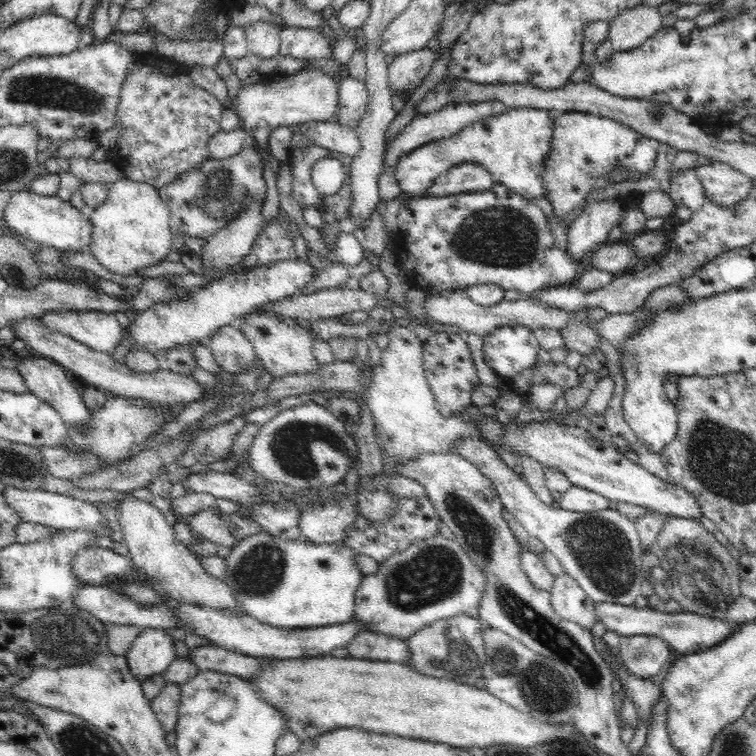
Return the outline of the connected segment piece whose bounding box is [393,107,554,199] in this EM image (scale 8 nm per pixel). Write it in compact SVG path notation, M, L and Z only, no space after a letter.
M510 108L502 114L492 115L465 126L448 138L424 143L398 158L393 169L401 193L423 196L434 180L450 168L462 162L475 162L486 167L494 183L515 190L524 198L548 198L544 183L544 160L550 152L550 140L554 130L553 120L547 110L534 108Z

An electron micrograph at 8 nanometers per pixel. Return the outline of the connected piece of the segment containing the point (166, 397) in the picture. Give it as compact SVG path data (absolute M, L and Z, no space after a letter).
M30 317L11 324L16 338L23 340L32 350L36 350L45 359L52 359L68 372L74 379L87 385L105 391L107 394L123 398L144 398L147 402L160 403L162 406L174 403L187 405L205 399L205 390L194 380L192 375L175 374L168 370L158 370L152 373L136 373L125 363L121 364L112 355L98 352L71 336L58 333L44 325L40 317Z

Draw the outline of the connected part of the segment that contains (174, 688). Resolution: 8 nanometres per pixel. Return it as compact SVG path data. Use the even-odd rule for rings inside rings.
M168 682L158 696L155 696L150 702L151 709L166 735L175 730L180 697L179 685Z

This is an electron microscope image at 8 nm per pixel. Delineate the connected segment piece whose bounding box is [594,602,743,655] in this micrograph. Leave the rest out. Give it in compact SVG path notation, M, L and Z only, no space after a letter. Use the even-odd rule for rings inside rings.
M594 602L594 611L596 611L596 622L601 620L606 625L606 630L615 631L620 637L638 634L657 636L665 640L678 655L690 655L712 649L743 625L730 623L724 619L700 616L684 610L680 613L665 613L663 610L652 610L647 606L638 608L634 605L624 606L610 602Z

